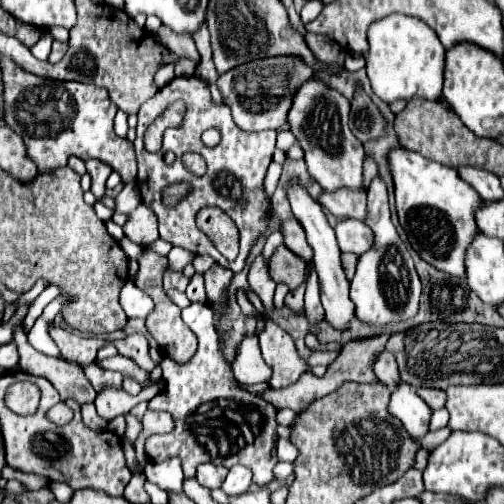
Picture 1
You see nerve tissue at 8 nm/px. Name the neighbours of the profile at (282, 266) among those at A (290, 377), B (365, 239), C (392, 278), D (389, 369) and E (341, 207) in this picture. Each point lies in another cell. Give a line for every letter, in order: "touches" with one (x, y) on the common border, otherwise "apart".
A: apart
B: apart
C: apart
D: apart
E: apart

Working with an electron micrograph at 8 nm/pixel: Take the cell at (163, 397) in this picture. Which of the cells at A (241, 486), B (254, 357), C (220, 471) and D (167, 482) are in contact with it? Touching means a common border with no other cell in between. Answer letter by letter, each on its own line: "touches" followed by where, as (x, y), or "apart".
A: touches (248, 467)
B: touches (231, 373)
C: touches (211, 462)
D: touches (174, 457)

